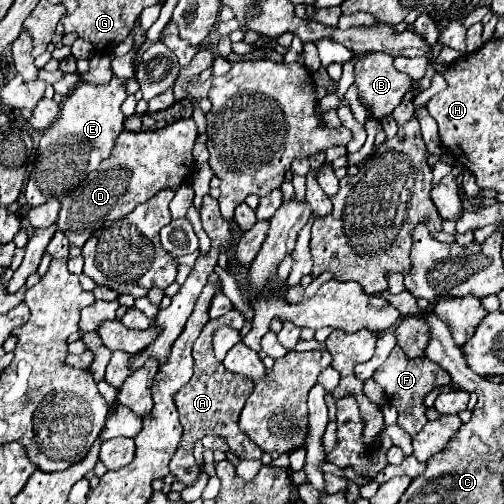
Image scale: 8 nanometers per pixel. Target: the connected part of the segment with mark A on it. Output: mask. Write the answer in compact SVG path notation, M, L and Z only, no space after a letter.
M232 310L230 314L225 314L222 318L210 320L204 326L200 338L194 342L194 376L174 396L174 404L176 404L176 410L180 414L180 424L184 426L184 434L182 434L180 446L178 446L178 450L176 450L176 454L174 454L172 462L170 462L170 472L180 482L192 482L192 480L198 478L196 476L198 466L196 466L192 450L194 450L196 440L204 438L206 434L222 436L228 442L230 452L236 454L242 460L246 460L246 458L256 460L256 458L262 456L262 450L256 444L252 444L252 440L238 428L238 414L240 414L244 402L248 400L248 396L252 394L254 382L248 380L246 376L236 376L234 372L228 372L224 368L224 364L216 360L214 350L212 350L212 334L214 334L214 330L218 330L222 326L242 328L243 324L244 316L238 314L236 310Z

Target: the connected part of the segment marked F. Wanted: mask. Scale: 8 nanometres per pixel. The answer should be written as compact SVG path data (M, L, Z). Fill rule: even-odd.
M396 346L390 356L386 358L386 362L374 372L374 380L382 386L384 394L390 398L390 404L396 406L398 410L398 426L402 430L406 430L410 436L416 436L422 426L428 422L426 420L426 406L424 406L424 398L426 394L436 388L436 386L444 386L450 382L450 376L444 368L440 368L438 364L434 364L432 360L424 358L424 360L408 360L404 356L404 352L400 352L400 346Z

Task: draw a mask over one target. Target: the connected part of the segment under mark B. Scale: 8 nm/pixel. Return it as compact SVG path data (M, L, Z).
M374 52L356 60L356 84L360 98L372 106L378 120L392 114L402 102L412 80L394 68L394 58L384 52Z

